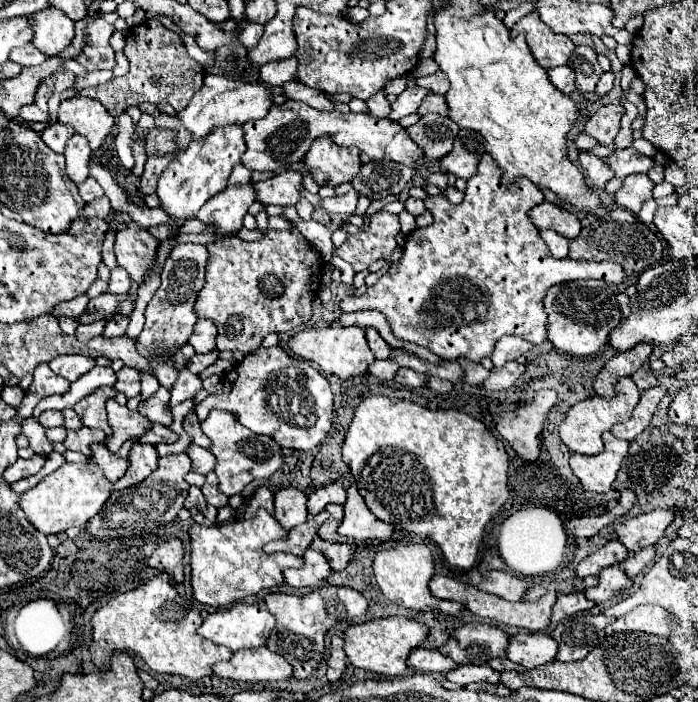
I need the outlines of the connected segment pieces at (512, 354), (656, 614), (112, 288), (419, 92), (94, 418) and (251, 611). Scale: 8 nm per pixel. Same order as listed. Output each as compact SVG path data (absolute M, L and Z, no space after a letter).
M502 337L496 343L490 359L492 359L494 367L502 367L504 363L508 363L508 361L512 361L512 359L528 353L530 349L532 349L532 343L528 343L528 341L520 339L520 337Z
M640 605L626 615L618 617L612 625L608 625L608 631L644 631L668 637L670 635L670 623L666 621L666 611L656 605Z
M116 267L116 269L112 271L112 277L110 277L108 293L124 295L124 293L128 293L128 289L130 289L130 277L128 277L128 273L124 273L124 269Z
M408 87L404 93L398 95L398 99L392 103L392 111L390 111L390 119L392 121L398 121L400 117L404 115L410 115L410 113L416 113L418 107L420 107L420 101L424 99L424 95L428 95L430 91L428 89L422 89L422 87Z
M114 387L94 389L88 397L80 399L80 401L74 405L74 411L82 417L82 423L84 423L86 427L98 427L98 429L102 429L104 433L112 433L112 429L108 427L104 403L106 403L106 399L110 399L110 397L114 397L114 395L116 395L116 389L114 389Z
M234 603L228 609L218 609L218 611L210 613L202 621L198 633L204 639L210 639L210 641L214 641L218 645L226 645L230 651L238 651L238 649L250 649L250 647L264 645L268 635L274 629L274 625L276 625L276 621L266 611L264 605L258 605L258 603Z

